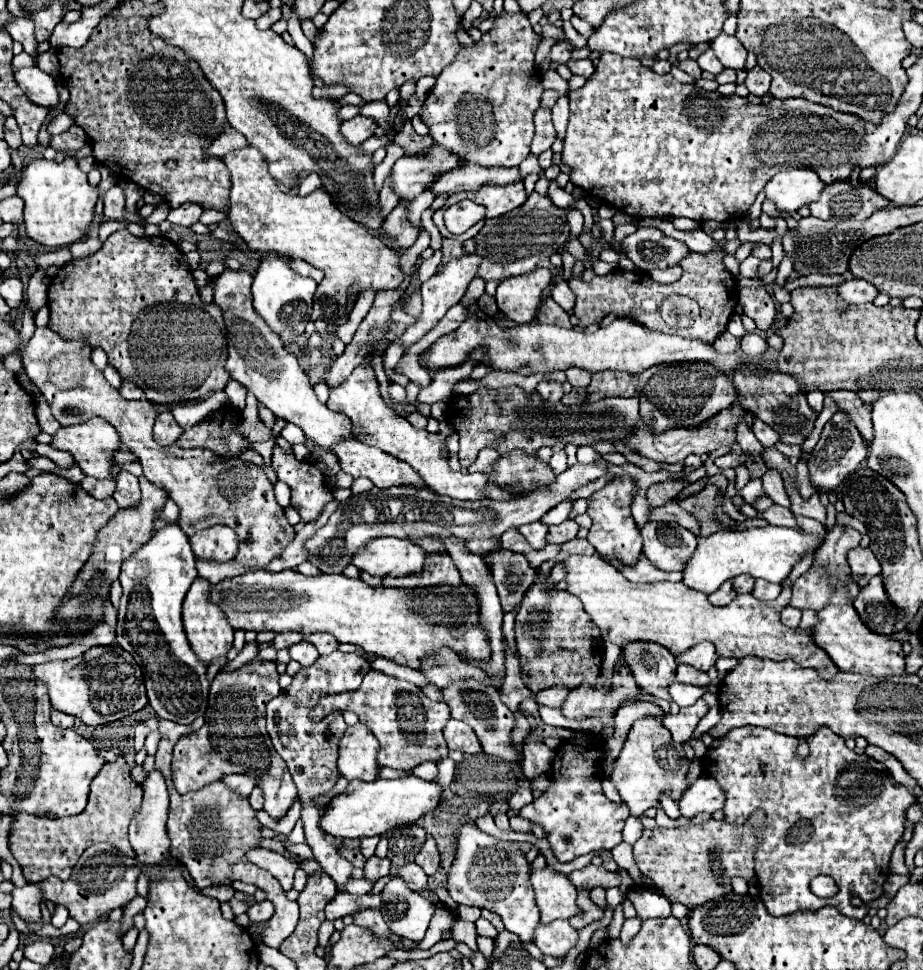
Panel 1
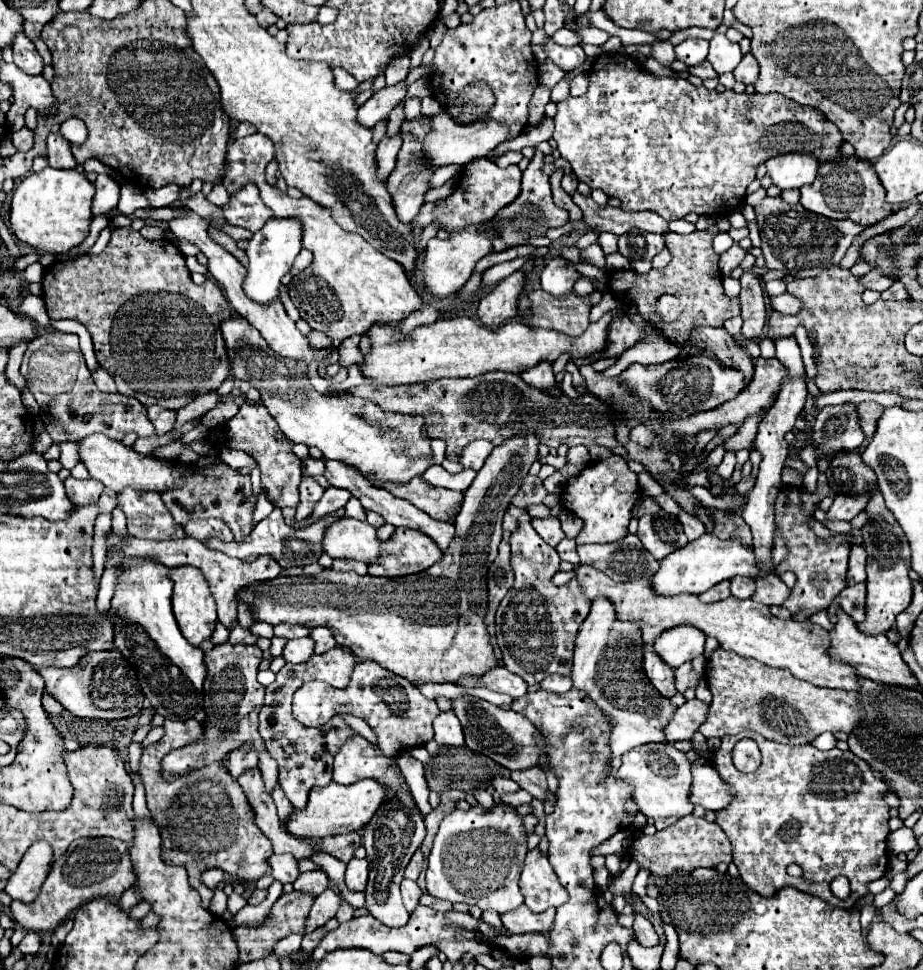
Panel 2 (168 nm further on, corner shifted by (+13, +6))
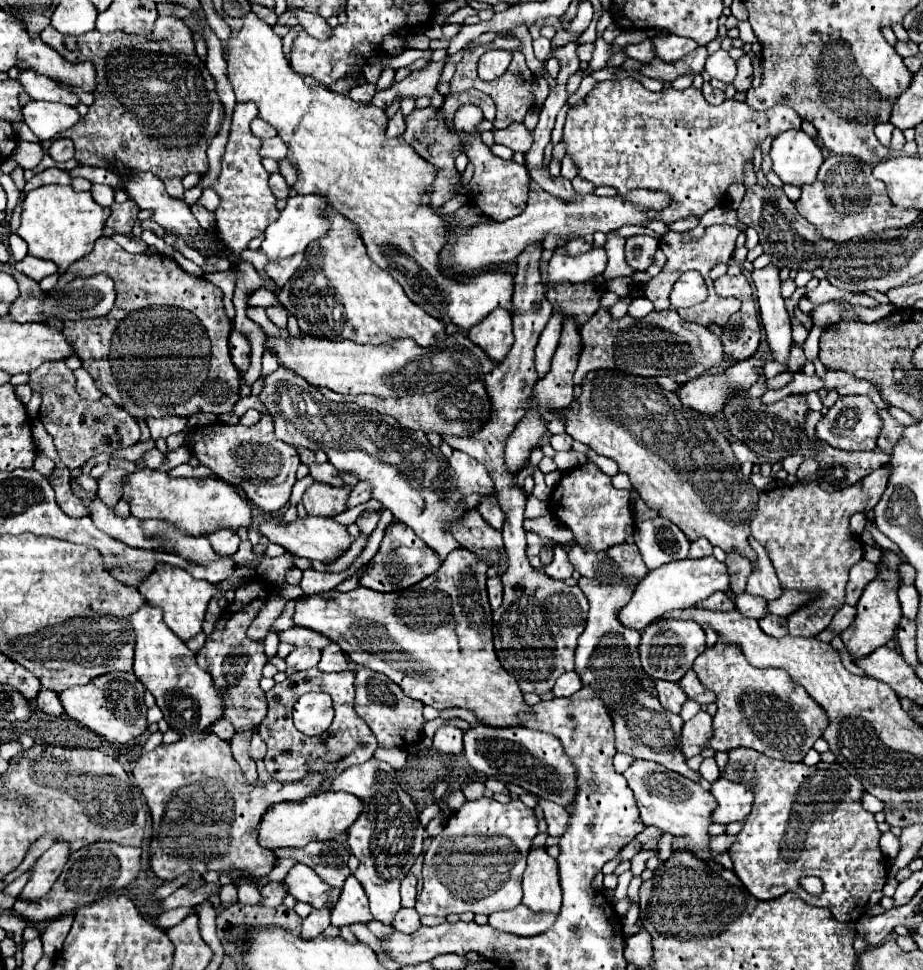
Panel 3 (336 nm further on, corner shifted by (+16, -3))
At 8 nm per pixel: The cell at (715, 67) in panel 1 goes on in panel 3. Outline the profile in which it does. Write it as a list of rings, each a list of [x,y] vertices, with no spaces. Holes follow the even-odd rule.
[[[658,35],[652,37],[652,49],[656,51],[656,57],[662,61],[678,61],[682,59],[686,53],[694,51],[698,45],[692,39],[686,37],[678,37],[678,35]]]

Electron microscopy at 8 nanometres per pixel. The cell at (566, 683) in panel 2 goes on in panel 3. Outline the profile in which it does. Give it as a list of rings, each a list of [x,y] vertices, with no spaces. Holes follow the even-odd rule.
[[[570,671],[570,673],[564,673],[562,677],[558,677],[558,681],[556,681],[556,685],[554,685],[552,691],[554,691],[556,697],[570,697],[570,695],[574,695],[580,687],[582,687],[580,675],[576,675],[574,671]]]

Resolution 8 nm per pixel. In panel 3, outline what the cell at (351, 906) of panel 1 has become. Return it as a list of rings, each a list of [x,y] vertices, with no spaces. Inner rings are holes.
[[[320,909],[320,911],[312,911],[302,925],[302,937],[316,937],[320,935],[326,927],[330,925],[330,911],[328,909]]]

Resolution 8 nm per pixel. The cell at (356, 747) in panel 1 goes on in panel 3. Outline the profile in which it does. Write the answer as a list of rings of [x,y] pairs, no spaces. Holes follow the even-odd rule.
[[[374,757],[362,765],[352,765],[342,771],[340,777],[332,781],[330,789],[352,793],[366,803],[362,817],[358,817],[348,829],[348,847],[360,861],[354,877],[360,879],[370,899],[374,919],[390,925],[400,909],[400,881],[408,875],[416,857],[422,853],[424,829],[418,821],[414,803],[400,787],[396,771]]]

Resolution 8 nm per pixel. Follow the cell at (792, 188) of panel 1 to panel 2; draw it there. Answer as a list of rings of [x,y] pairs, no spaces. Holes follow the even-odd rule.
[[[783,154],[765,162],[767,176],[781,190],[795,190],[811,184],[817,176],[819,162],[813,156]]]

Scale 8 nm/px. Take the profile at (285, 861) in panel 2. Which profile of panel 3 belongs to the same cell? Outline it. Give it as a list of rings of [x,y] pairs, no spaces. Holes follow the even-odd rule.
[[[294,865],[284,883],[288,885],[288,893],[298,901],[304,901],[314,909],[330,909],[332,887],[328,887],[328,883],[324,883],[308,865]]]

